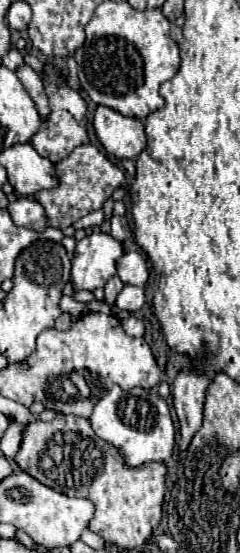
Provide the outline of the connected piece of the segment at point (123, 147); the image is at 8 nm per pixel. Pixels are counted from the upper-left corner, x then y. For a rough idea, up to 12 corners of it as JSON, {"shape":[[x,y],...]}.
{"shape":[[99,105],[95,133],[117,159],[143,151],[145,131],[135,117]]}

